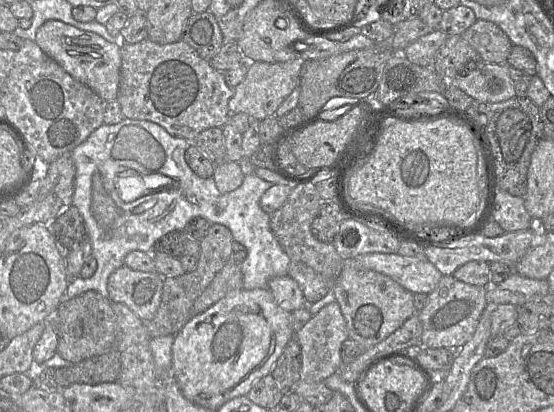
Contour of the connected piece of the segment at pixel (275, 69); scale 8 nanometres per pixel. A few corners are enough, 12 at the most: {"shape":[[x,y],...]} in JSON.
{"shape":[[254,62],[230,114],[273,117],[300,84],[303,62]]}

